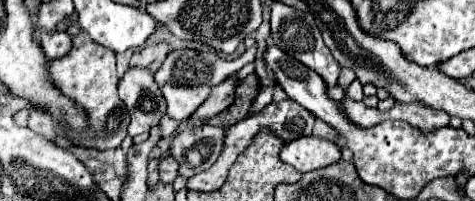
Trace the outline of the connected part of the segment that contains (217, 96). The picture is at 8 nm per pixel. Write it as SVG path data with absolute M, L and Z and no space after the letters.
M236 75L228 77L228 81L224 81L224 85L216 85L216 89L212 89L212 93L204 101L204 105L200 105L200 109L196 109L196 113L192 113L188 121L210 119L216 113L220 113L220 109L226 109L228 105L232 105L232 85L236 85Z

